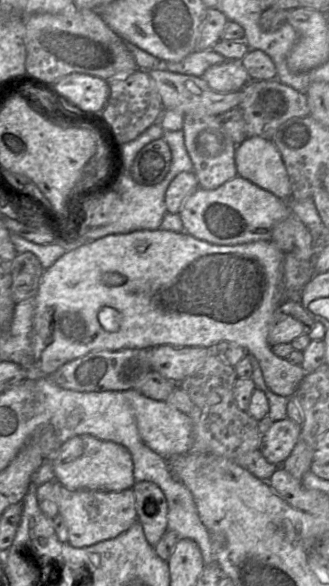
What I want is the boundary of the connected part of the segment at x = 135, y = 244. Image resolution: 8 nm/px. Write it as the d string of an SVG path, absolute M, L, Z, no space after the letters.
M138 230L127 234L108 235L69 250L50 268L44 270L35 297L35 313L32 326L32 350L36 374L48 377L60 367L93 351L119 351L123 349L151 349L157 346L206 347L214 349L222 341L230 341L242 346L247 355L255 358L262 370L267 387L274 393L292 397L305 376L301 365L296 365L276 356L271 350L269 330L276 308L284 301L284 252L273 241L256 241L238 245L216 245L197 239L185 232L166 230Z

